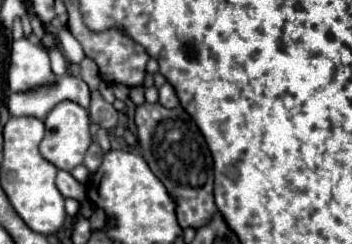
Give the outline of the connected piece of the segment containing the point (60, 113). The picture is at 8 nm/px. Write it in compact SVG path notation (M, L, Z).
M63 101L57 103L47 119L45 119L45 137L41 141L41 155L51 161L57 169L65 169L65 171L73 171L73 167L83 163L83 155L87 151L87 147L91 145L91 135L89 135L89 111L79 107L77 103L71 101Z

